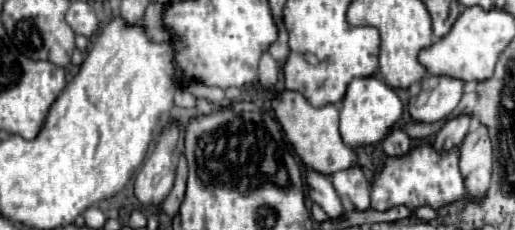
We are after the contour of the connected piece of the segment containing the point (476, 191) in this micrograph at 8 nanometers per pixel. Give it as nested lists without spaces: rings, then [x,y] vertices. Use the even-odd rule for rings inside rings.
[[[475,126],[459,146],[459,170],[471,198],[481,198],[491,180],[493,150],[485,126]]]

